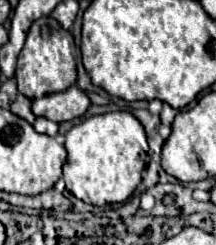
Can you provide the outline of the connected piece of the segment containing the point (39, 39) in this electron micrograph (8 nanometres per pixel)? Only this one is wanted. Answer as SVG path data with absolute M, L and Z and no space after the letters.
M44 16L38 18L30 30L26 44L18 56L18 66L16 66L16 80L18 80L18 90L34 100L42 98L46 94L54 92L64 92L72 84L76 84L76 58L74 58L74 38L68 30L64 30L54 18Z

